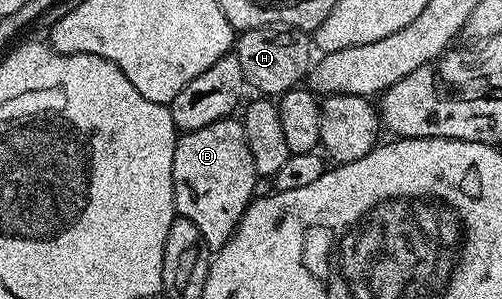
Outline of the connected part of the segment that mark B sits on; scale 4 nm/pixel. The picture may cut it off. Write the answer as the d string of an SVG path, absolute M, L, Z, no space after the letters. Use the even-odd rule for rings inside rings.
M238 118L213 121L201 129L184 131L173 149L173 197L181 218L197 225L204 243L212 252L220 251L235 232L235 227L256 194L253 153L245 141L245 129Z

